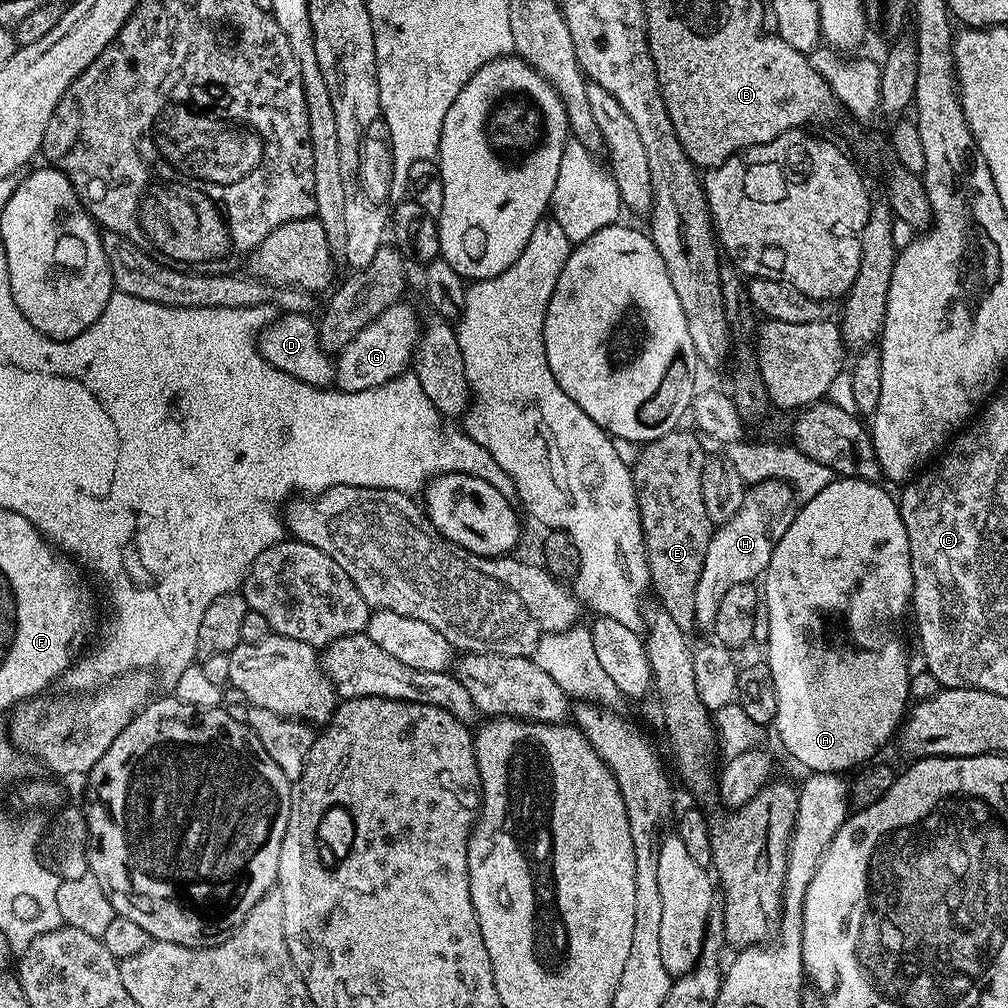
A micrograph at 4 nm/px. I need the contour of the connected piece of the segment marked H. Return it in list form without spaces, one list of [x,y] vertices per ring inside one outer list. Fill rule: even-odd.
[[[783,480],[753,484],[747,489],[738,512],[713,531],[706,562],[702,562],[702,578],[698,578],[698,590],[694,594],[694,614],[699,627],[706,630],[713,627],[718,606],[730,586],[759,581],[767,572],[770,558],[774,558],[774,546],[782,542],[782,534],[786,534],[790,522],[794,522],[797,504],[796,493]]]

